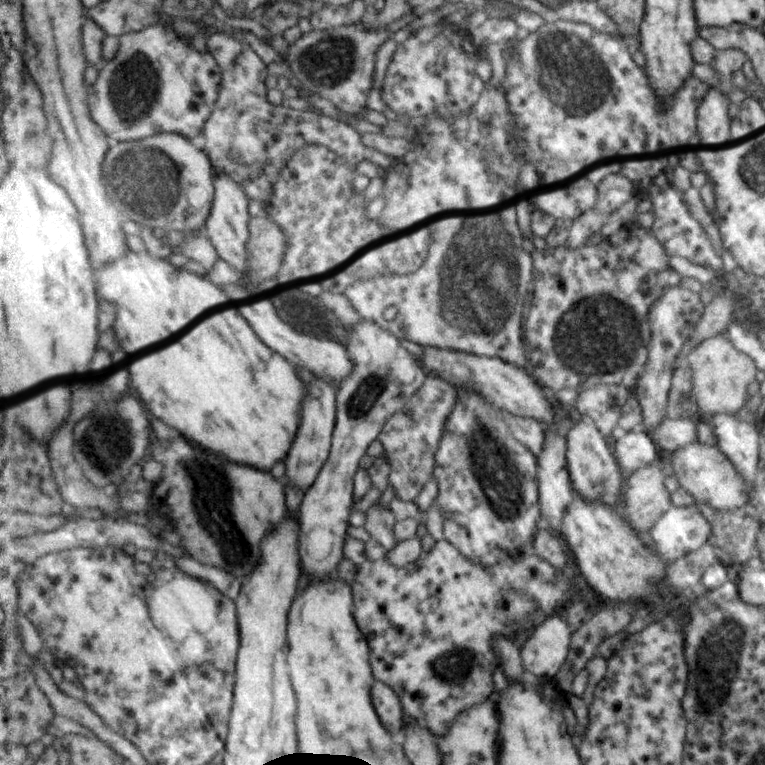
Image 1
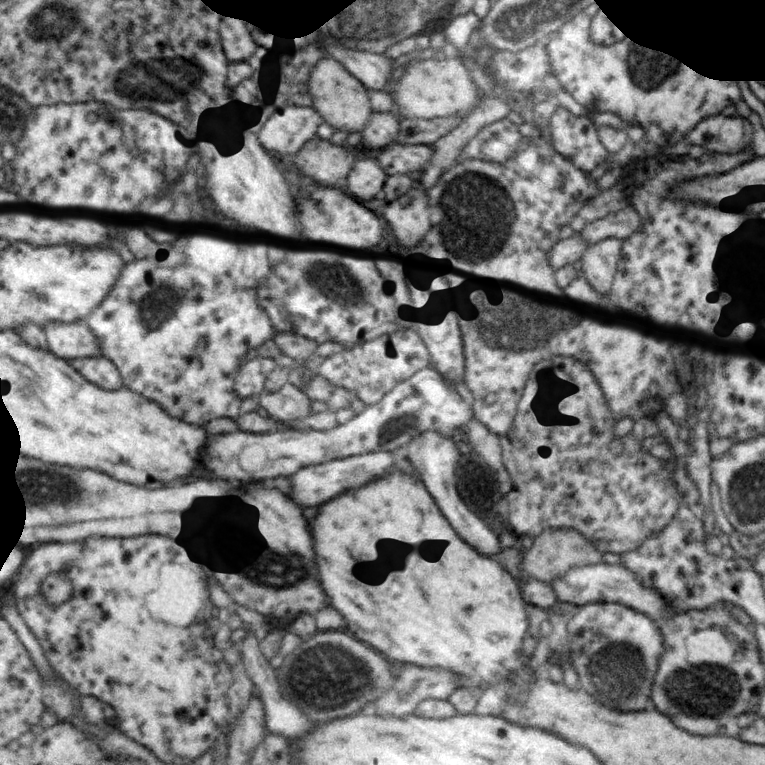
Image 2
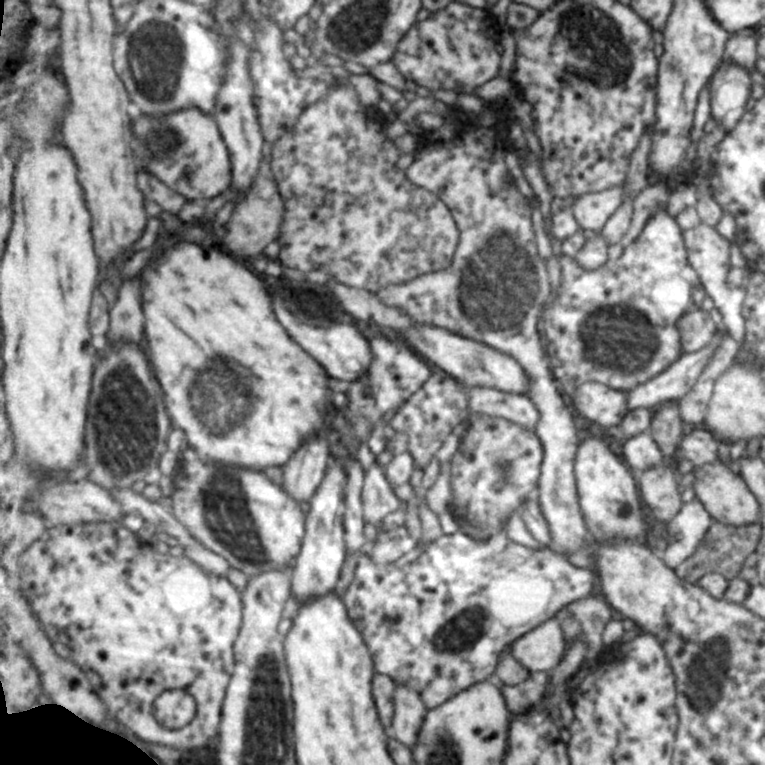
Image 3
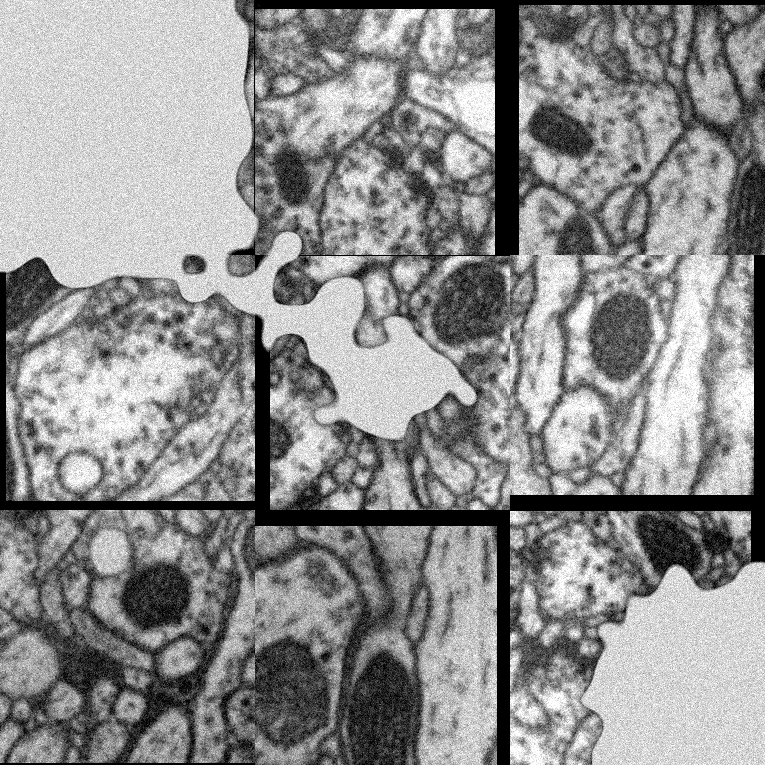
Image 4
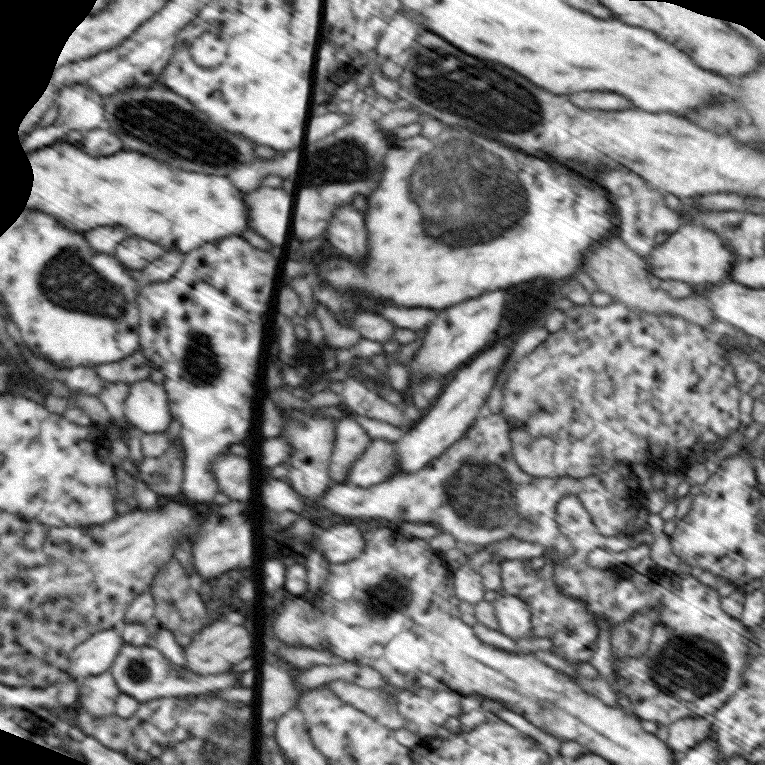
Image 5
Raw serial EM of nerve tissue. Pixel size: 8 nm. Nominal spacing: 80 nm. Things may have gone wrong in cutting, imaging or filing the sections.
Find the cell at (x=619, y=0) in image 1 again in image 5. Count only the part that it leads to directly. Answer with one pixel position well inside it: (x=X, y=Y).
(x=682, y=736)

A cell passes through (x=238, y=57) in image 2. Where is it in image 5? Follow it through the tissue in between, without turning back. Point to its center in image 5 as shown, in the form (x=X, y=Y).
(x=94, y=656)

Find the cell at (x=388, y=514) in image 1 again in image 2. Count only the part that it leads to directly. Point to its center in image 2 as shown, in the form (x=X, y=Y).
(x=289, y=402)

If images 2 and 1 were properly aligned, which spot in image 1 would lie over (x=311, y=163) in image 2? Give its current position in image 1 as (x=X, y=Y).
(x=648, y=505)

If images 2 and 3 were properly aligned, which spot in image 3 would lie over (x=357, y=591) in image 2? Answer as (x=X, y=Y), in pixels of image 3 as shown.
(x=209, y=410)

